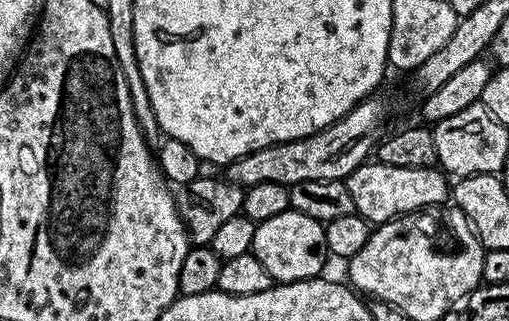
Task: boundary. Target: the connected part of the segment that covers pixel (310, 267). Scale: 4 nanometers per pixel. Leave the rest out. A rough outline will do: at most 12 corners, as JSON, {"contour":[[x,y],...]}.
{"contour":[[300,211],[255,228],[251,251],[276,284],[317,279],[324,224]]}

